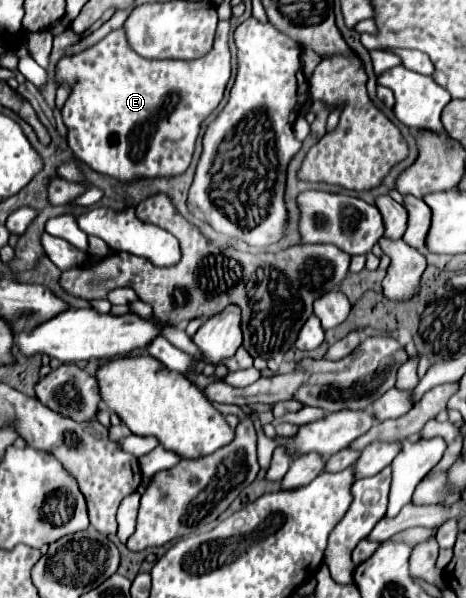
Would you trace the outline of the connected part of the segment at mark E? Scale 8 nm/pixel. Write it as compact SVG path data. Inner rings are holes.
M221 20L213 50L197 60L145 60L123 40L123 28L113 30L95 46L81 54L67 56L57 66L61 84L71 84L73 92L63 106L63 122L69 128L69 148L91 170L119 182L139 182L151 178L173 178L183 174L193 158L201 122L219 106L231 78L229 20Z

